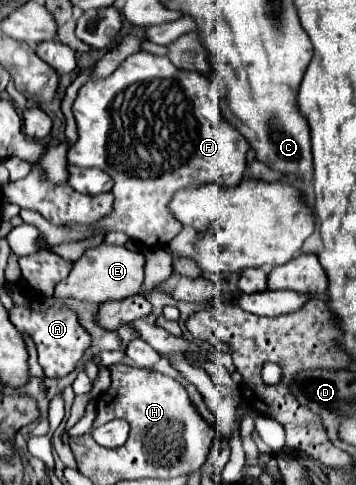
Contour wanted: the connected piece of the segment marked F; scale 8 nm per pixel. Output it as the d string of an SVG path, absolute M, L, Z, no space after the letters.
M139 51L139 53L135 53L135 55L129 55L109 77L91 79L91 81L87 81L87 83L79 89L79 95L77 95L75 103L73 103L73 115L75 115L75 119L77 119L79 139L71 145L69 155L67 155L67 161L69 161L71 165L79 165L79 167L99 167L99 169L103 169L105 173L109 173L109 175L113 177L113 181L115 181L115 185L113 185L115 205L113 205L113 211L111 211L105 219L101 219L99 223L95 223L95 225L71 225L73 229L83 231L83 233L85 233L87 229L95 229L95 233L101 233L103 229L105 229L105 231L123 231L123 233L127 233L131 239L141 241L141 243L147 245L147 247L165 247L173 237L179 235L179 231L181 231L181 227L183 227L183 225L179 223L179 219L175 219L175 217L171 215L171 211L169 211L169 207L167 207L169 201L173 199L173 195L175 195L179 189L189 187L189 185L203 185L203 183L213 183L213 185L219 185L219 187L235 187L235 185L243 179L243 171L245 171L245 167L247 167L245 157L247 157L247 151L249 151L249 143L247 143L247 139L245 139L235 127L231 127L231 125L223 119L223 115L221 115L221 111L219 111L219 105L207 95L209 85L211 85L209 77L205 77L205 75L201 75L201 73L195 73L195 71L189 71L189 73L187 73L187 71L179 71L167 57L157 57L157 55L151 55L151 53L147 53L147 51Z

